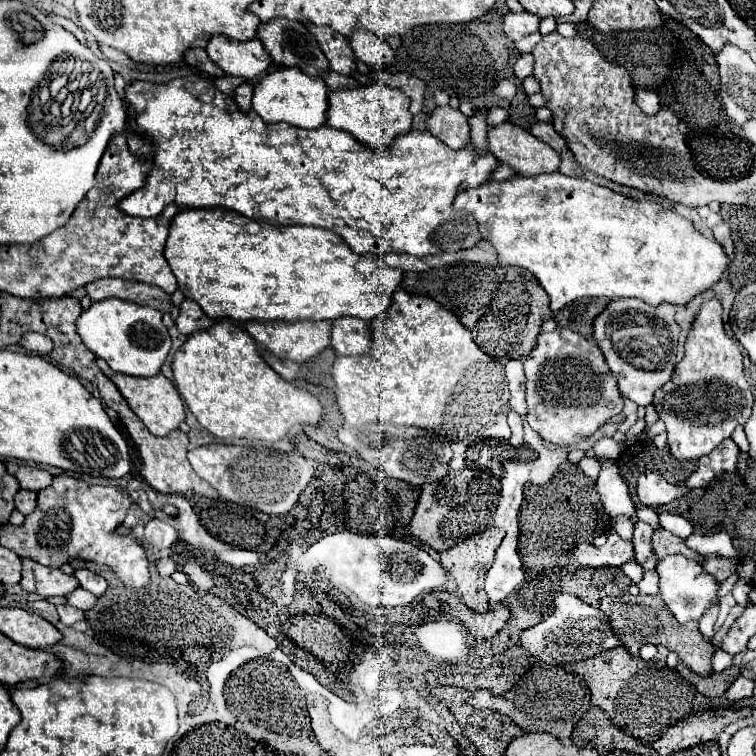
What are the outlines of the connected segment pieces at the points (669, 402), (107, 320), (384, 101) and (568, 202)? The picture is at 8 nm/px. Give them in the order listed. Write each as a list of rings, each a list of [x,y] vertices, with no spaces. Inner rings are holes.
[[[714,296],[704,302],[690,324],[684,358],[676,364],[672,378],[654,392],[654,406],[668,430],[668,446],[678,460],[698,460],[710,454],[738,424],[750,418],[754,396],[744,376],[742,352],[726,334],[722,304]]]
[[[110,298],[110,300],[100,300],[100,302],[94,302],[86,312],[80,314],[78,322],[78,334],[82,336],[84,344],[102,360],[108,362],[108,366],[114,370],[114,372],[120,372],[120,374],[128,374],[128,376],[156,376],[164,364],[164,360],[168,358],[168,352],[170,352],[170,334],[164,326],[164,320],[162,320],[162,314],[154,308],[146,308],[146,306],[140,306],[140,304],[130,304],[126,300],[116,300],[116,298]]]
[[[386,84],[362,86],[354,90],[332,90],[328,96],[326,124],[332,128],[350,132],[360,144],[366,144],[366,148],[372,148],[372,150],[392,146],[392,142],[398,136],[410,132],[412,118],[414,116],[410,112],[410,98]]]
[[[560,172],[534,178],[512,176],[504,182],[484,182],[478,188],[462,190],[454,210],[466,210],[478,222],[480,236],[492,242],[498,264],[530,270],[550,296],[552,312],[562,310],[578,298],[640,298],[650,306],[670,302],[684,306],[700,290],[710,288],[724,272],[728,258],[716,240],[704,238],[686,218],[664,210],[652,200],[632,200],[590,180],[570,178]]]

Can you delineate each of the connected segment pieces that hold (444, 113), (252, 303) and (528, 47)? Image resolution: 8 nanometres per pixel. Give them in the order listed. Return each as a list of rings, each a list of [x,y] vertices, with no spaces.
[[[436,106],[426,124],[428,132],[432,132],[452,150],[462,150],[466,144],[470,144],[470,122],[460,110]]]
[[[206,208],[180,210],[172,220],[164,256],[178,278],[178,288],[184,298],[198,302],[214,320],[232,318],[240,324],[250,320],[336,320],[340,316],[372,320],[390,306],[392,292],[402,280],[402,272],[382,264],[380,256],[354,254],[342,238],[330,230],[314,226],[266,226],[246,220],[236,212],[218,212],[218,208],[210,212],[206,212]]]
[[[534,32],[532,36],[526,36],[526,38],[522,38],[522,40],[516,44],[516,48],[518,48],[522,54],[526,54],[526,52],[532,52],[540,40],[542,40],[542,34],[540,34],[540,32]]]

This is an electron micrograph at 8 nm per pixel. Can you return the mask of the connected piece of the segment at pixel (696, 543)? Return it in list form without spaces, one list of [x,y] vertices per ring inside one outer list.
[[[692,534],[684,542],[694,552],[700,552],[700,554],[718,554],[718,556],[736,560],[736,548],[732,546],[732,538],[726,536],[726,534],[716,534],[714,538],[704,538],[704,536]]]

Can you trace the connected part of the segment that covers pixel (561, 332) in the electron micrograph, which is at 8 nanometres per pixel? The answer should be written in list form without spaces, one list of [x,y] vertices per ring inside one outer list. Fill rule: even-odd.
[[[556,328],[554,332],[540,334],[538,344],[530,356],[524,360],[526,372],[526,402],[528,402],[528,424],[548,442],[558,446],[574,446],[594,434],[602,424],[606,424],[612,416],[622,410],[622,396],[618,392],[614,376],[606,368],[604,356],[594,340],[578,336],[578,332],[570,332],[568,328]]]

